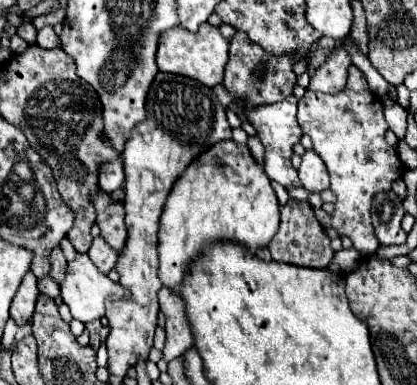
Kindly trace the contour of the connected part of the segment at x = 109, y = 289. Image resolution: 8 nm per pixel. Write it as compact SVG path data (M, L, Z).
M80 253L74 261L68 263L66 279L64 279L64 283L60 283L60 297L70 307L70 313L74 319L78 319L82 323L90 323L94 319L104 317L106 301L128 299L128 291L120 283L108 279L108 275L100 273L98 267L94 267L94 263L90 261L90 257L86 253Z

